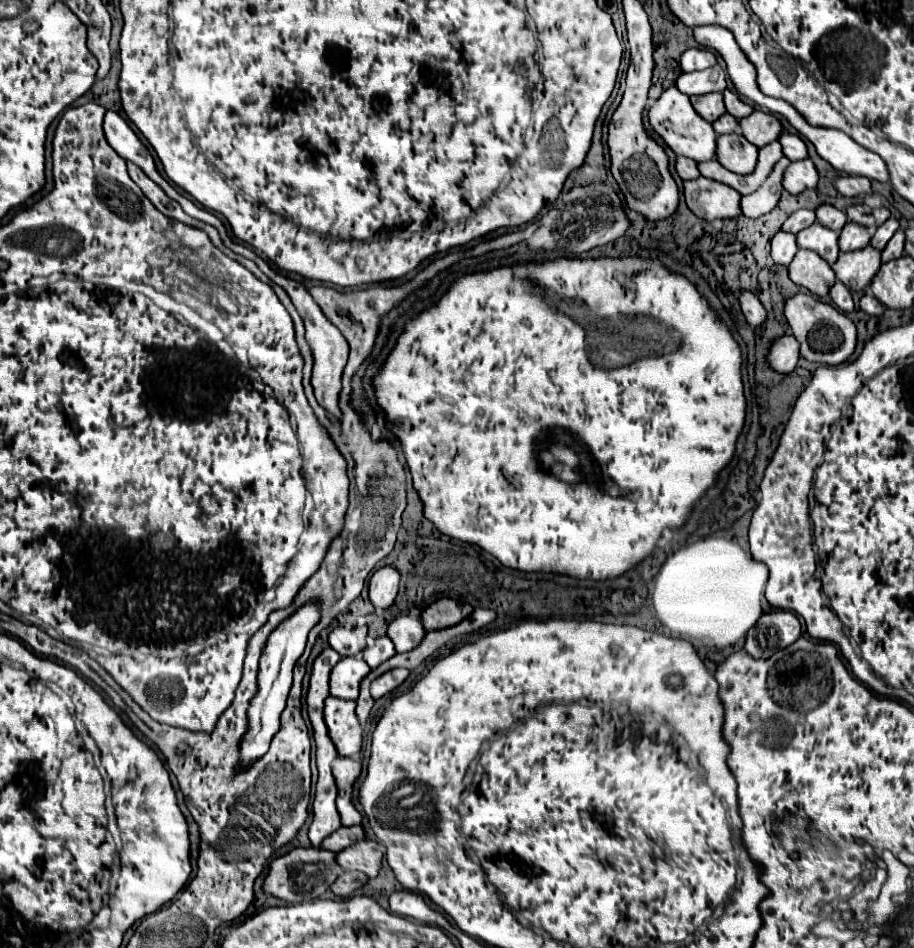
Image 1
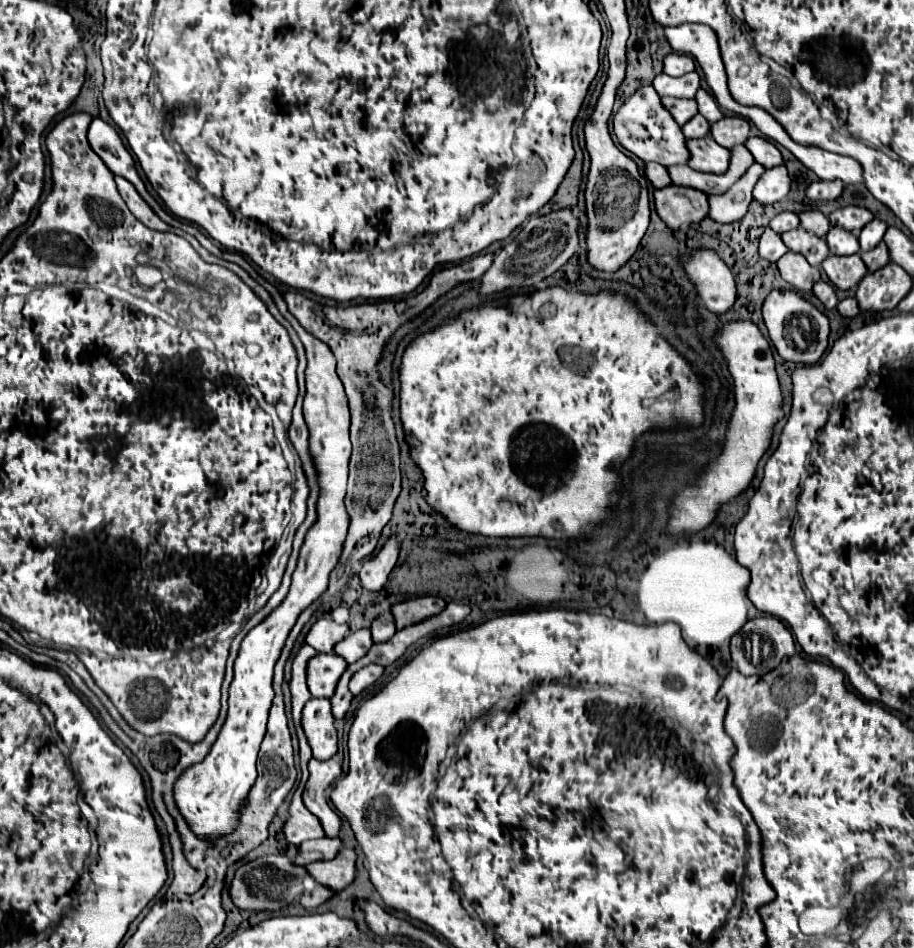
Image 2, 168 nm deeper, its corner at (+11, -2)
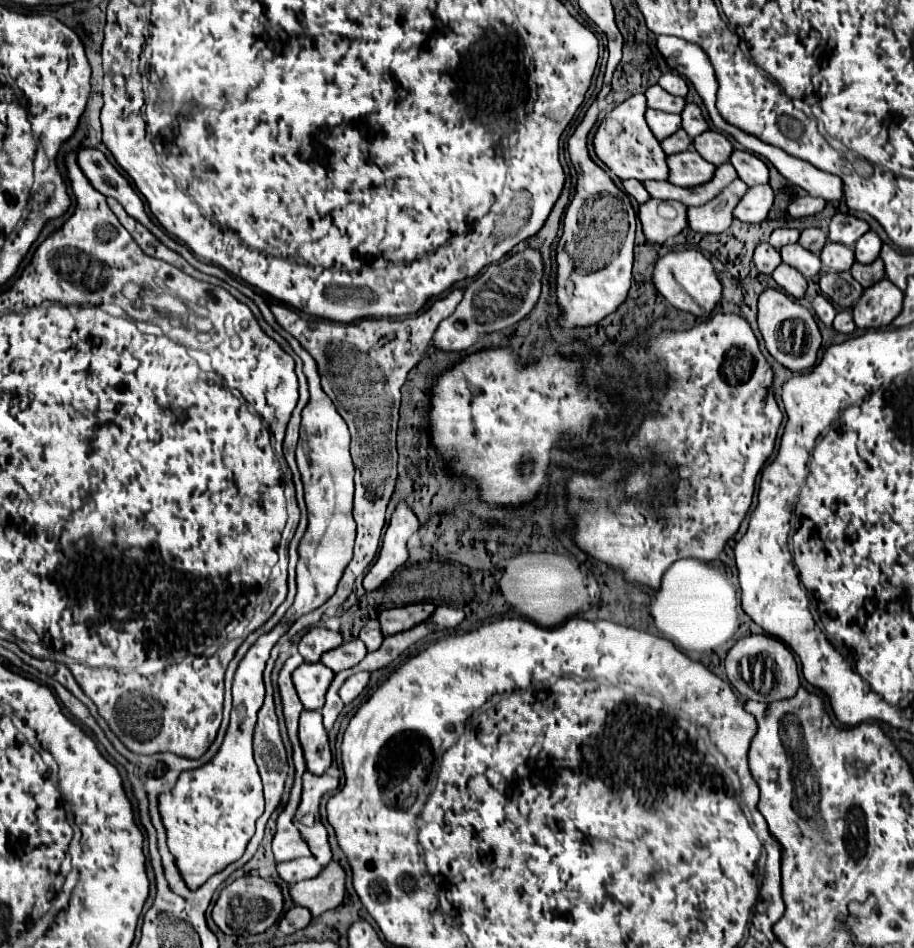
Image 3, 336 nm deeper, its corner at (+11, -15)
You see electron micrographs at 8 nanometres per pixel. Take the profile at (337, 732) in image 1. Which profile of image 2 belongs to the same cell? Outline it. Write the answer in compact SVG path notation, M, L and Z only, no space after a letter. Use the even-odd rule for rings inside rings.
M311 698L303 708L301 726L313 750L313 758L327 760L337 752L337 730L331 704L325 698Z

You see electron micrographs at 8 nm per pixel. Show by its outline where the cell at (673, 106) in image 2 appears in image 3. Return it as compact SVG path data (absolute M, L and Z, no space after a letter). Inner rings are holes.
M647 109L645 113L647 125L651 127L653 135L663 141L667 137L671 137L675 131L679 131L679 115L673 113L663 113L663 111L655 111L655 109Z

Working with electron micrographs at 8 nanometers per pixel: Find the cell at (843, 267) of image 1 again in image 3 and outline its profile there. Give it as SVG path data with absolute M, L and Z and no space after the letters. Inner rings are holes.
M849 271L845 273L825 273L821 275L819 287L825 297L829 297L839 307L853 307L855 301L863 295L863 287L853 279Z

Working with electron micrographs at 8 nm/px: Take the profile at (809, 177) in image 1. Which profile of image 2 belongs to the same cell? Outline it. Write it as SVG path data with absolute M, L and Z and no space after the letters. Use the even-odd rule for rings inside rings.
M775 166L769 168L761 174L759 182L753 188L753 200L761 202L761 204L775 204L787 198L791 188L791 180L787 176L787 168L785 166Z

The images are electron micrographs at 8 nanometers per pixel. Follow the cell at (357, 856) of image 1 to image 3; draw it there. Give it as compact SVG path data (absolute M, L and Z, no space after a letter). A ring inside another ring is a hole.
M331 861L323 871L307 881L291 885L291 897L297 905L303 905L311 911L313 917L335 909L345 897L345 869L341 863Z

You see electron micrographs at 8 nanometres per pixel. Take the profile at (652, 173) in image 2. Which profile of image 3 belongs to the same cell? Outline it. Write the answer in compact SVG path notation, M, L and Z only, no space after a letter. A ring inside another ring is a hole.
M627 179L627 181L623 181L623 187L625 187L625 191L633 197L633 199L637 199L639 203L645 203L651 195L647 195L647 189L643 187L643 183L641 181L637 181L637 179Z

